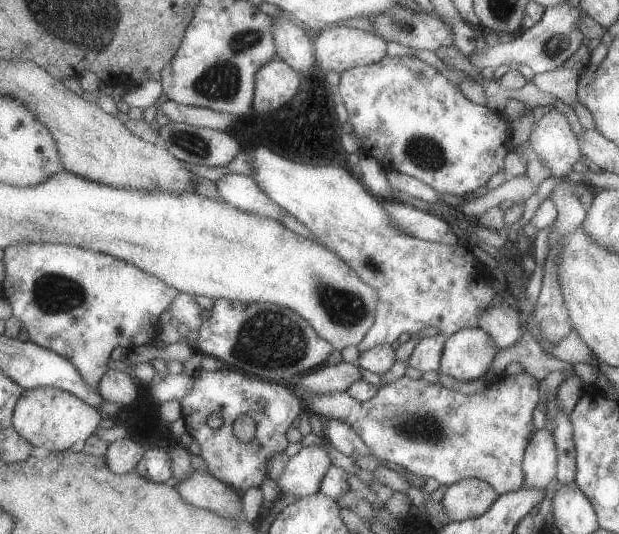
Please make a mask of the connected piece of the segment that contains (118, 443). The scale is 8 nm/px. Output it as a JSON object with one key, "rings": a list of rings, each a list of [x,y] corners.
{"rings":[[[130,437],[120,438],[110,444],[106,462],[109,462],[114,474],[128,474],[138,469],[146,453],[146,448],[136,440]]]}

